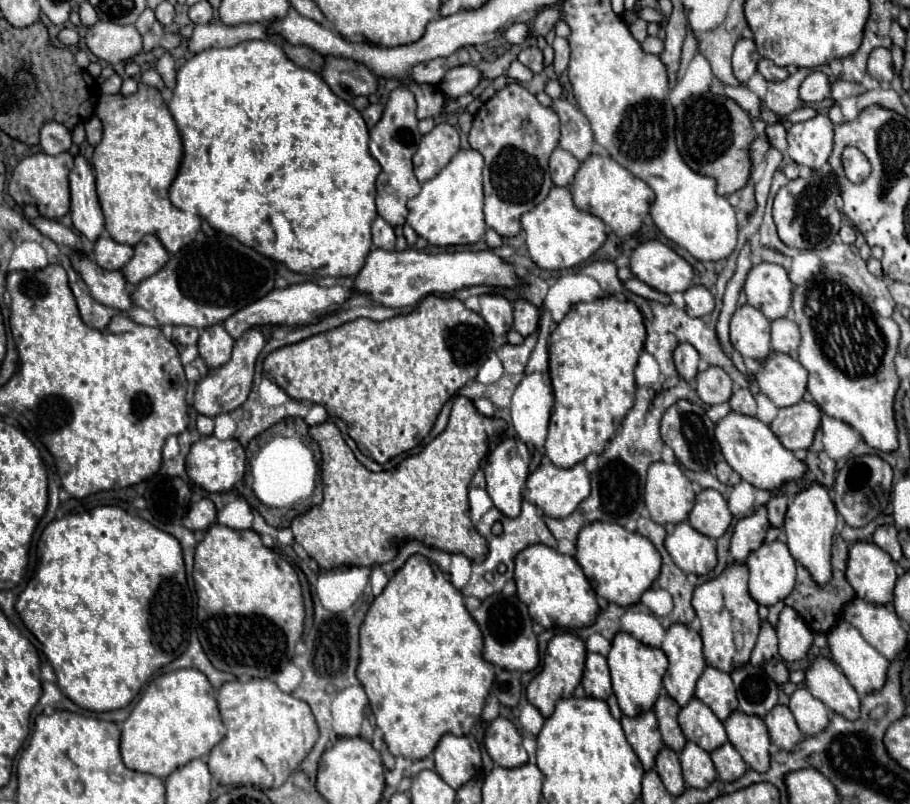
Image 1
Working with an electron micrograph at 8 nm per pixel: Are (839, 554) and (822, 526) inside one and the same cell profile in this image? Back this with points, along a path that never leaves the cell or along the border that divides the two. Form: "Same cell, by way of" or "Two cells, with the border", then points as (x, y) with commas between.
Two cells, with the border (829, 580), (832, 575), (832, 566), (830, 565), (832, 541), (834, 535), (838, 533)

